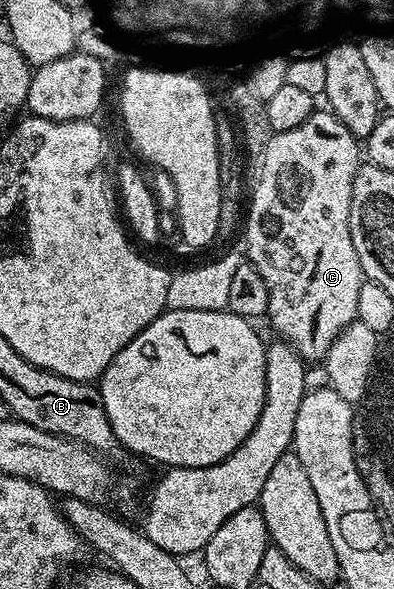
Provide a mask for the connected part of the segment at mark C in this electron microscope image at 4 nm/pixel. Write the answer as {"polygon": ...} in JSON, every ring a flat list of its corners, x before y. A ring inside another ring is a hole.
{"polygon":[[329,110,312,111,306,123,294,128,289,132,277,132,271,137,261,155,263,169,259,172,259,181,255,184,255,193,250,193,249,207,245,212,245,232,247,228,247,250,245,256,249,263,261,274,265,286,269,290,268,308,266,319,271,319,275,332,280,341,289,344,291,349,304,361,319,362,326,357,327,353,335,346,336,340,347,331,350,324,357,320,357,297,361,295,361,286,365,282,361,262,357,258,357,250,353,250,353,238,349,230,349,210,353,198,353,180,361,167,361,144,360,141,335,117]]}

